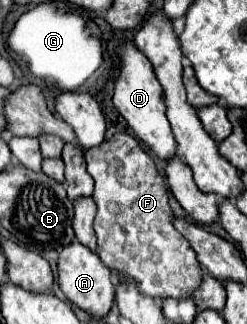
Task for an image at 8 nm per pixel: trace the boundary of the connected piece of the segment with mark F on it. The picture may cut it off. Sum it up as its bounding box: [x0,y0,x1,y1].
[84,133,204,297]

